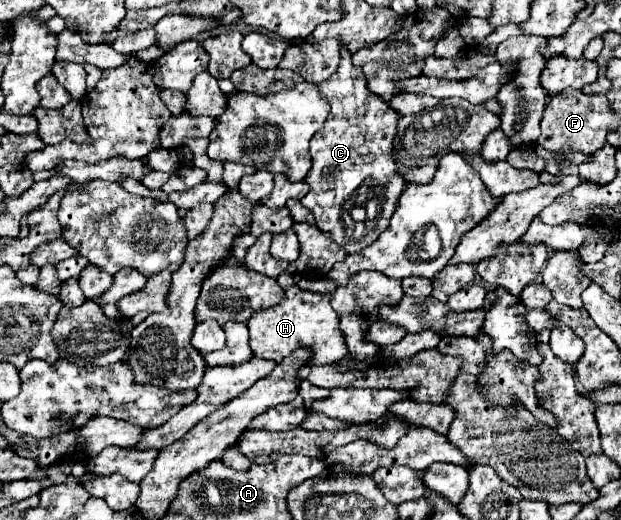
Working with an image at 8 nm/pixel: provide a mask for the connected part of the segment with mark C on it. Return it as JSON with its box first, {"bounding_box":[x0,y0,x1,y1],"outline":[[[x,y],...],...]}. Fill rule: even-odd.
{"bounding_box":[300,42,404,252],"outline":[[[340,42],[340,66],[336,70],[336,74],[332,74],[332,78],[328,78],[328,82],[318,84],[318,90],[326,96],[328,104],[330,104],[330,114],[324,122],[324,128],[312,138],[310,142],[310,152],[312,152],[312,170],[308,172],[308,184],[310,184],[310,192],[300,200],[308,210],[312,210],[314,218],[316,218],[316,226],[320,230],[326,230],[332,234],[332,238],[348,252],[360,252],[362,248],[370,246],[378,234],[388,226],[388,220],[392,216],[392,210],[396,206],[396,198],[400,196],[402,188],[404,188],[404,178],[402,174],[396,170],[396,162],[392,158],[394,154],[394,138],[396,138],[396,122],[398,122],[398,114],[392,110],[385,101],[374,95],[368,86],[366,86],[366,78],[360,70],[360,66],[352,64],[352,52],[346,48],[346,44]],[[366,180],[374,180],[380,188],[384,188],[384,194],[378,194],[376,200],[376,214],[368,220],[360,220],[354,222],[348,212],[342,208],[342,204],[356,192],[358,186],[362,186],[362,182]]]}

